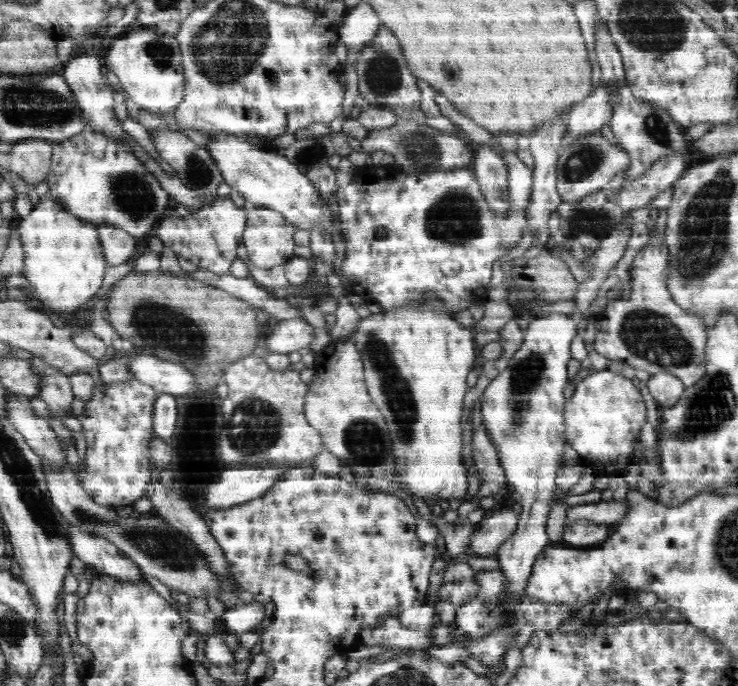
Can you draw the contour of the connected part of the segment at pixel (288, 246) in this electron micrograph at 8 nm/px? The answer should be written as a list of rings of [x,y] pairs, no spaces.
[[[262,206],[248,209],[242,238],[243,245],[248,252],[248,263],[258,268],[272,268],[272,266],[284,264],[288,259],[295,256],[294,234],[296,230],[297,228],[277,210]]]

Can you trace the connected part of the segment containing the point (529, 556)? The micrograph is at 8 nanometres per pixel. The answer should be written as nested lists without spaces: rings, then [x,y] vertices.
[[[544,314],[536,317],[526,330],[526,338],[520,350],[517,350],[509,360],[504,371],[500,372],[485,388],[481,396],[481,418],[490,441],[498,451],[498,459],[505,473],[506,485],[512,488],[516,502],[522,506],[520,519],[514,534],[498,546],[501,573],[507,582],[508,597],[513,601],[519,597],[532,575],[538,555],[548,546],[546,521],[548,519],[552,499],[556,490],[556,476],[563,468],[564,448],[567,444],[566,423],[564,423],[564,388],[569,380],[567,366],[570,362],[570,343],[576,336],[576,322],[566,314]]]

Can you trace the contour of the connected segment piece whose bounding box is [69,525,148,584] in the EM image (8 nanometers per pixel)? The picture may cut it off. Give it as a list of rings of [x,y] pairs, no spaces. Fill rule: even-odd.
[[[70,525],[69,543],[73,554],[76,554],[85,564],[91,565],[98,575],[108,574],[127,582],[148,583],[145,574],[142,574],[142,568],[104,537],[88,534],[78,526]]]

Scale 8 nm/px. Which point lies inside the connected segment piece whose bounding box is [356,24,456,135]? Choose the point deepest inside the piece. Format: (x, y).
(385, 80)

